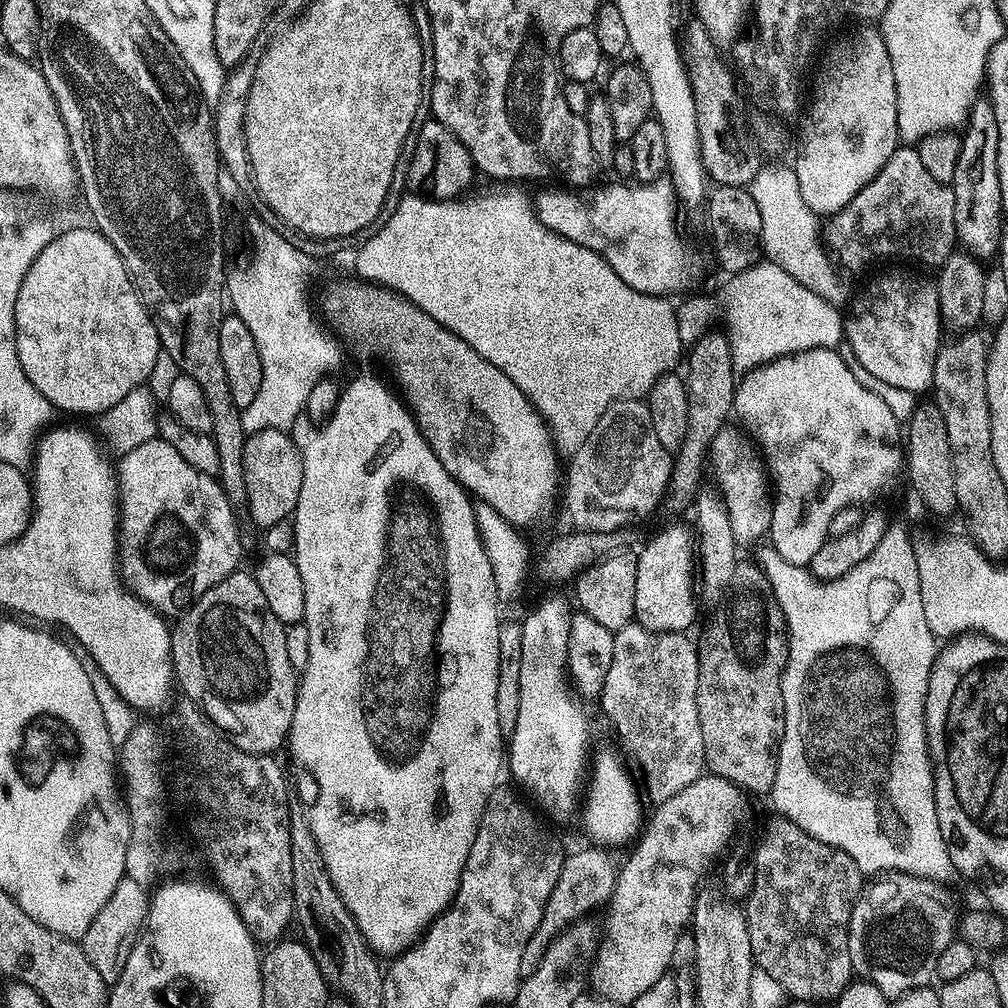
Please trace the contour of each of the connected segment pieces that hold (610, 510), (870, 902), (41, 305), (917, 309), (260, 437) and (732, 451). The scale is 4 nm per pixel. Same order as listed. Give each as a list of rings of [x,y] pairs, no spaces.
[[[619,400],[618,402],[614,402],[609,408],[604,411],[602,414],[602,418],[598,418],[598,426],[594,426],[594,430],[590,430],[590,438],[586,438],[586,442],[580,447],[580,449],[576,452],[571,453],[570,460],[572,460],[572,465],[567,465],[566,468],[566,487],[562,492],[562,504],[568,507],[568,516],[572,519],[571,527],[573,529],[579,530],[581,532],[613,532],[619,533],[621,530],[619,528],[624,528],[627,524],[632,524],[635,520],[644,520],[648,515],[651,514],[652,511],[655,510],[656,507],[659,506],[660,503],[663,502],[664,496],[666,500],[666,493],[669,491],[671,482],[672,482],[672,465],[674,463],[673,457],[666,451],[666,449],[662,446],[662,442],[658,442],[658,434],[654,434],[654,422],[650,422],[650,410],[648,409],[647,403],[644,400]]]
[[[890,872],[867,885],[856,899],[856,905],[850,918],[848,927],[848,941],[850,942],[850,962],[852,971],[857,977],[868,980],[882,994],[889,998],[901,996],[915,988],[922,988],[933,983],[938,957],[954,938],[952,927],[957,927],[956,900],[948,889],[947,883],[922,878],[905,872]]]
[[[87,227],[72,228],[69,232],[62,233],[61,236],[60,233],[53,235],[46,250],[42,250],[42,254],[38,254],[38,258],[34,258],[34,266],[30,266],[30,270],[26,272],[26,278],[22,280],[22,290],[18,292],[16,345],[18,346],[18,358],[22,362],[22,370],[26,370],[26,378],[30,378],[34,387],[51,402],[53,409],[60,411],[61,408],[64,412],[81,412],[84,416],[92,416],[95,412],[108,413],[114,406],[118,406],[118,402],[122,402],[122,398],[126,398],[126,394],[130,394],[130,390],[145,387],[149,383],[148,379],[151,378],[152,371],[156,368],[156,363],[162,360],[162,349],[158,330],[152,321],[152,313],[140,299],[136,287],[132,285],[132,279],[128,276],[128,271],[118,250],[114,250],[114,246],[110,246],[110,242],[101,232],[97,232],[95,227]]]
[[[880,276],[860,297],[851,301],[852,313],[844,321],[846,342],[854,350],[858,362],[890,382],[917,394],[932,386],[934,362],[942,343],[940,336],[940,303],[935,283],[915,280],[912,276]]]
[[[271,428],[251,433],[244,441],[244,473],[251,523],[260,524],[261,529],[266,529],[271,524],[288,520],[295,513],[298,494],[302,490],[302,458],[300,447],[293,442],[288,432]]]
[[[725,426],[718,430],[718,434],[714,434],[710,445],[710,460],[716,463],[716,478],[720,482],[718,485],[719,494],[724,499],[724,505],[726,506],[726,512],[730,514],[730,528],[734,530],[734,538],[741,544],[750,544],[759,536],[767,537],[769,535],[772,526],[772,501],[773,497],[770,495],[770,480],[766,475],[766,465],[758,451],[757,445],[753,443],[747,432],[741,430],[739,427],[731,428],[731,426]]]

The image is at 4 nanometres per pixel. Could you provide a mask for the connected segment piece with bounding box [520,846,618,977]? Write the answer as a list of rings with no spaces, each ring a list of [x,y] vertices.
[[[591,846],[592,848],[580,848],[577,852],[569,851],[564,858],[562,874],[558,874],[558,883],[550,894],[550,902],[542,910],[542,922],[538,922],[538,930],[526,942],[526,950],[522,954],[521,977],[534,974],[538,970],[538,962],[542,962],[542,954],[571,924],[577,920],[585,919],[595,910],[599,904],[607,905],[612,898],[612,891],[616,885],[618,873],[618,861],[611,856],[609,849],[604,846]]]

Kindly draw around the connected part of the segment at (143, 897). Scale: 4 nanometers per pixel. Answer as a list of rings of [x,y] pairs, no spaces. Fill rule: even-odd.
[[[125,875],[118,886],[114,886],[114,894],[106,898],[106,906],[98,910],[94,922],[90,922],[90,930],[82,937],[82,947],[86,958],[90,958],[90,966],[102,974],[109,986],[116,984],[118,978],[122,978],[122,970],[126,970],[126,958],[130,958],[130,950],[147,925],[149,903],[149,889]]]

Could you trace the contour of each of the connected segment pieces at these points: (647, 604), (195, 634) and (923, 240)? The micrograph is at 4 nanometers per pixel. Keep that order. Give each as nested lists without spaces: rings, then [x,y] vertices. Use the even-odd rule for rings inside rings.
[[[680,524],[664,528],[644,549],[639,549],[638,579],[634,581],[635,623],[651,632],[687,633],[696,620],[698,564],[694,559],[694,536]]]
[[[237,570],[231,572],[225,580],[218,582],[218,586],[210,586],[210,590],[206,590],[206,594],[202,594],[202,598],[195,600],[195,602],[192,603],[192,607],[175,621],[174,627],[171,629],[172,670],[179,691],[181,688],[181,690],[193,700],[189,701],[191,701],[207,719],[211,720],[221,732],[227,734],[243,752],[252,752],[256,756],[266,756],[276,754],[276,751],[278,751],[283,744],[285,747],[286,741],[289,739],[292,731],[292,719],[294,718],[294,710],[296,709],[298,670],[294,666],[290,666],[290,657],[286,654],[285,624],[278,618],[274,618],[274,613],[270,610],[270,605],[266,602],[266,598],[258,586],[255,575],[253,575],[251,571],[244,571],[245,570]]]
[[[897,147],[876,177],[862,186],[843,210],[823,221],[822,244],[840,268],[868,268],[879,260],[909,260],[939,269],[958,244],[952,189],[926,170],[915,147]]]

